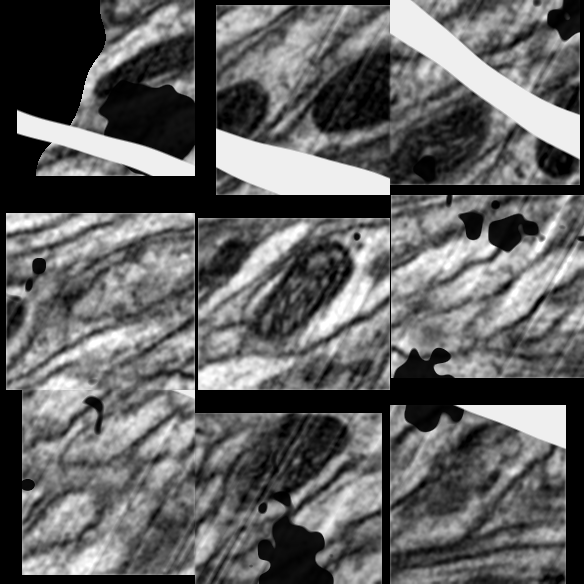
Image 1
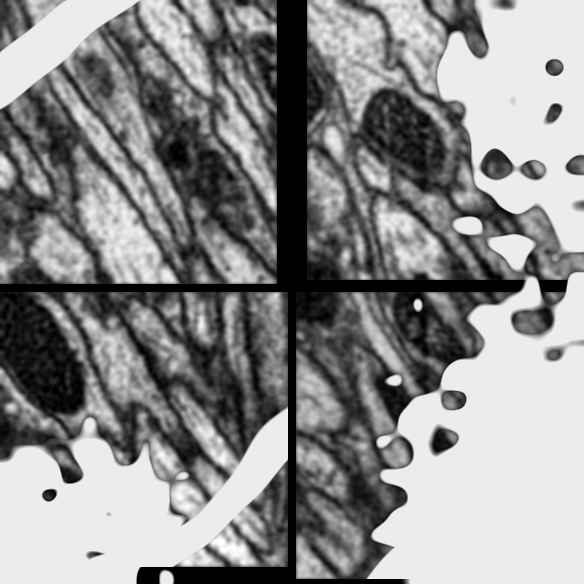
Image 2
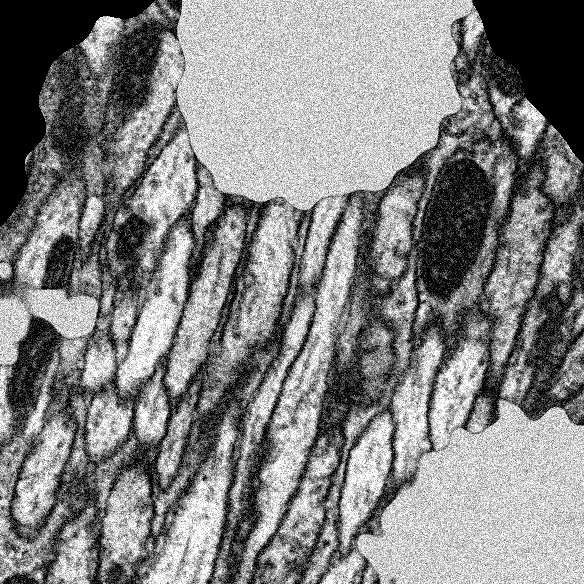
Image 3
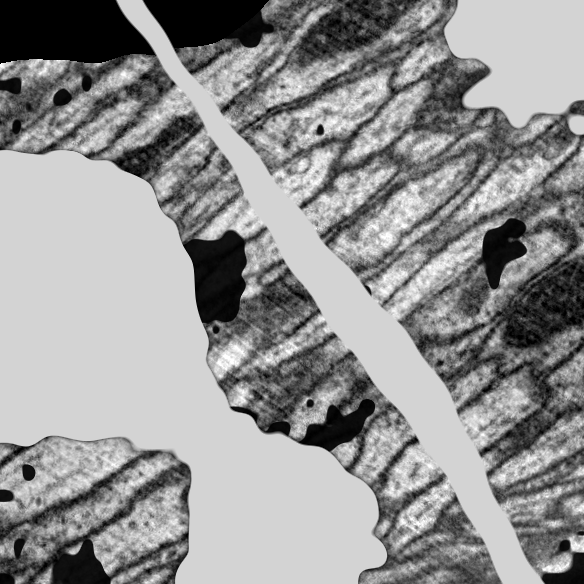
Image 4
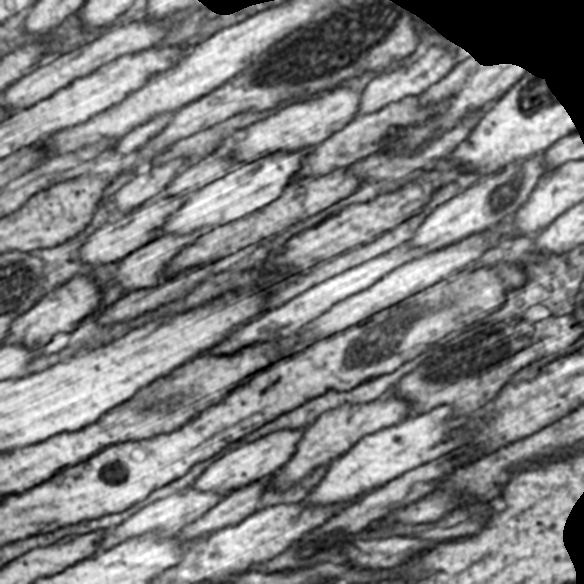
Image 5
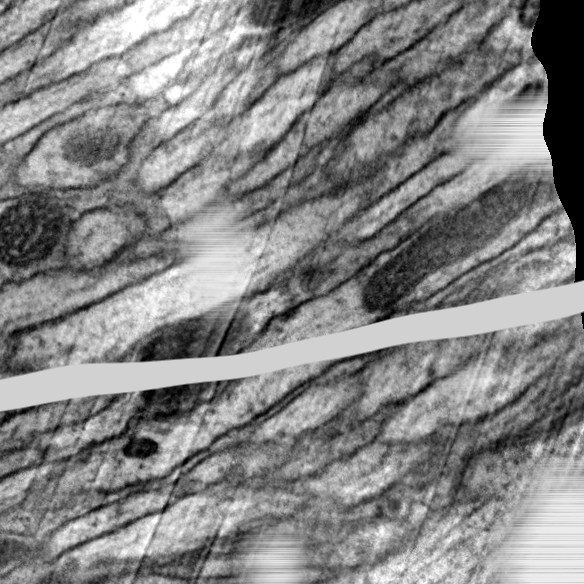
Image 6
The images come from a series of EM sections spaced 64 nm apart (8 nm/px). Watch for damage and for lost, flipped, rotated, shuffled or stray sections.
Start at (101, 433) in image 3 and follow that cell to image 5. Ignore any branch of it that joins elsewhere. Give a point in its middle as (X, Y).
(115, 239)

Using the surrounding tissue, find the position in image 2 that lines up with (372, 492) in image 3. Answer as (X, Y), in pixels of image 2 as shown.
(177, 26)

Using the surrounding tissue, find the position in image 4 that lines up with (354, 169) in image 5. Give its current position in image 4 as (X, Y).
(411, 136)

